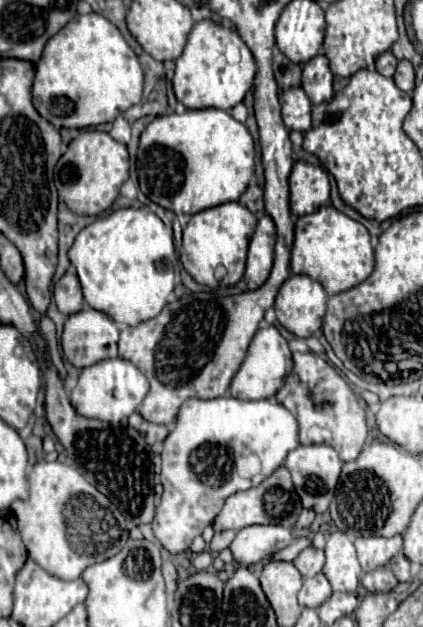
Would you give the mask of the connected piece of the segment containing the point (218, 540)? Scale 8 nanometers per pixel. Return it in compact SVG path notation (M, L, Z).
M226 530L226 532L220 532L220 534L214 534L214 538L212 538L212 542L210 542L210 550L212 550L214 554L218 554L220 550L228 548L230 542L232 542L232 538L234 538L234 534L236 534L236 532L232 532L232 530Z

